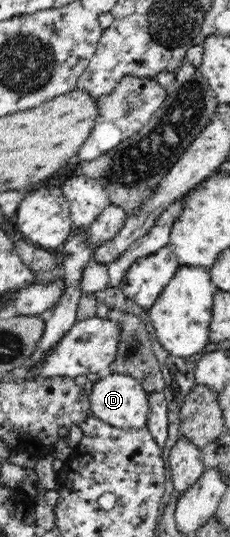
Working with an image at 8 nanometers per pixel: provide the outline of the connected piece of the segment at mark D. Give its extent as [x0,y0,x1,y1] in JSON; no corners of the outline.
[89,372,149,429]

